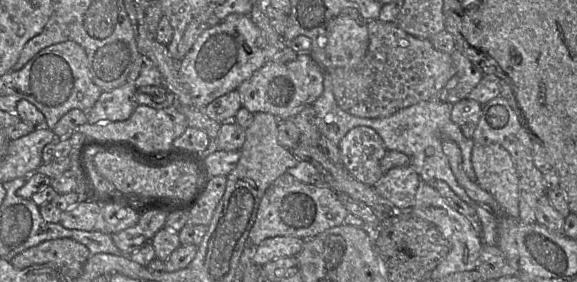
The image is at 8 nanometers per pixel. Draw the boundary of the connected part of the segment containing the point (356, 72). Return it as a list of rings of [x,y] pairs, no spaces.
[[[380,19],[367,22],[369,44],[364,57],[353,66],[325,69],[330,75],[333,92],[340,108],[362,118],[386,118],[403,108],[422,101],[438,98],[456,69],[449,54],[434,48],[429,39],[414,37],[402,30],[396,22]]]

